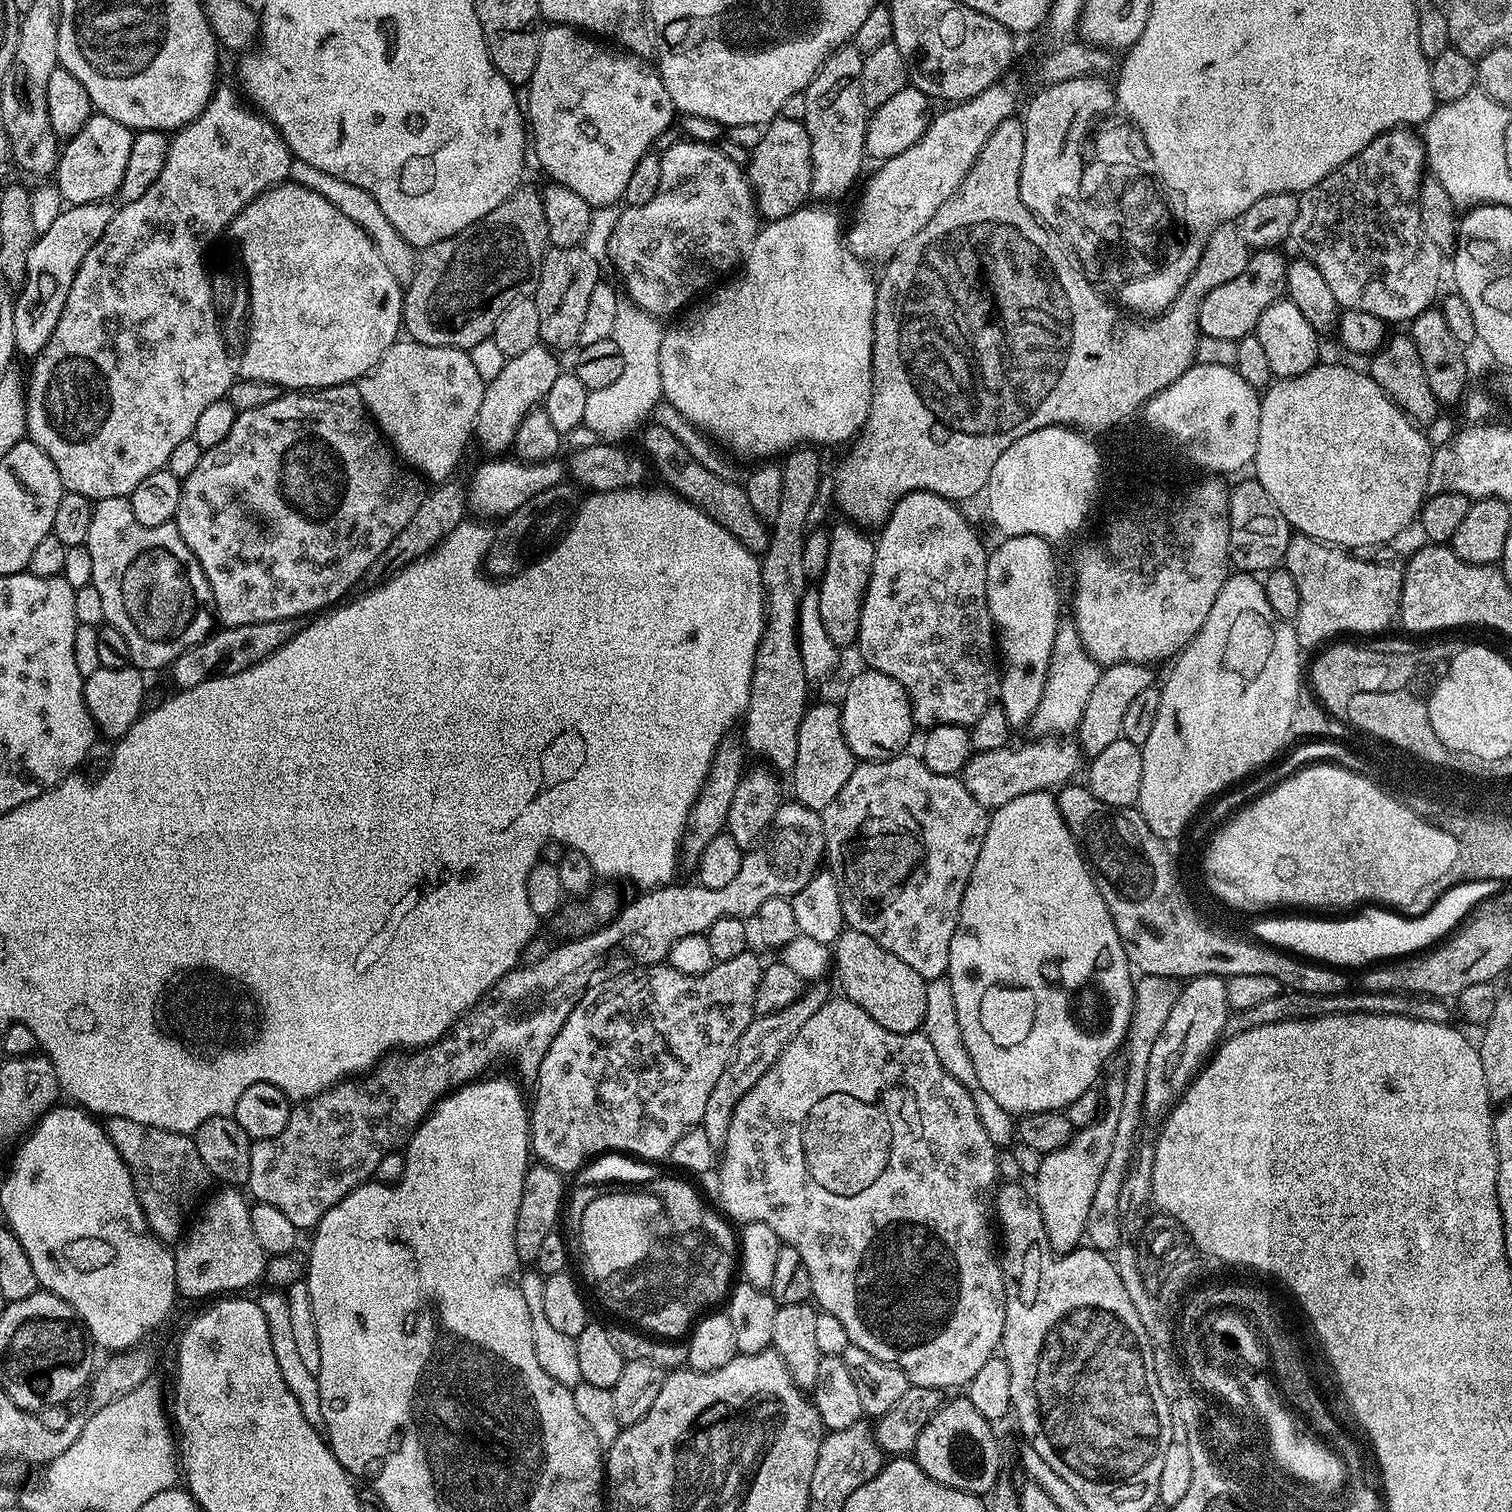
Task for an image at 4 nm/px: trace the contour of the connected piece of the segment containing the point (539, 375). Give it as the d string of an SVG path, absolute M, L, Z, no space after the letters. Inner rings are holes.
M535 344L522 354L507 357L502 371L487 381L482 394L482 406L478 406L474 432L477 437L484 439L484 448L488 454L504 454L511 449L524 415L543 401L550 385L559 378L562 365L556 359L557 353L547 344Z

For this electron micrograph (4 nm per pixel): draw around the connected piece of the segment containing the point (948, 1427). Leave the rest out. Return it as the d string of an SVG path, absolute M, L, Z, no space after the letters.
M967 1398L941 1403L940 1409L932 1415L922 1426L922 1430L916 1439L914 1459L918 1467L926 1470L934 1482L942 1482L951 1488L957 1488L963 1492L975 1492L977 1494L991 1493L997 1480L1001 1479L1000 1472L1000 1448L996 1445L996 1436L992 1433L993 1425L986 1417L971 1405Z

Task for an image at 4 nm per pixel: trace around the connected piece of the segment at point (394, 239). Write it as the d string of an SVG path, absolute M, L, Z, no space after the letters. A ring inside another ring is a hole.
M293 159L290 176L295 183L322 194L322 198L326 198L326 202L334 202L334 206L338 206L338 210L342 210L342 214L346 214L346 218L350 218L355 224L362 226L382 254L382 262L386 262L386 270L390 270L390 274L394 274L401 282L411 280L412 273L416 271L417 253L412 245L406 242L406 238L402 238L394 230L394 226L390 226L386 214L382 214L382 210L378 210L374 198L370 198L370 194L366 194L366 190L362 190L342 178L334 178L334 174L326 174L297 159Z

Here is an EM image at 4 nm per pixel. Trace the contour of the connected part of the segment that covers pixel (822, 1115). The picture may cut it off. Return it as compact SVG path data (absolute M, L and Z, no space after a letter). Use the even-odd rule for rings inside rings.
M830 998L806 1021L806 1026L802 1026L802 1030L798 1030L798 1034L794 1034L794 1038L786 1046L786 1050L782 1050L782 1054L774 1062L774 1066L770 1066L770 1070L766 1070L766 1074L762 1074L762 1078L758 1078L758 1082L744 1095L742 1102L736 1107L722 1149L724 1161L721 1162L720 1160L718 1164L718 1172L720 1168L720 1200L724 1203L725 1208L723 1208L723 1211L733 1221L740 1220L739 1222L744 1224L762 1222L766 1226L770 1226L770 1230L774 1230L774 1234L778 1234L781 1245L794 1246L794 1250L798 1250L798 1254L802 1254L802 1262L806 1262L806 1271L810 1273L811 1299L818 1305L819 1311L834 1314L834 1318L838 1318L838 1322L842 1322L842 1326L846 1329L848 1335L848 1343L866 1350L866 1354L874 1354L874 1358L878 1358L882 1362L897 1364L906 1374L909 1385L918 1388L939 1388L941 1390L947 1390L947 1388L963 1389L978 1374L978 1370L982 1369L987 1360L997 1355L1004 1339L1004 1323L1006 1322L1004 1272L1000 1269L997 1249L992 1249L994 1224L990 1219L990 1209L994 1204L994 1193L998 1187L998 1177L1000 1176L998 1162L996 1161L998 1150L990 1142L990 1138L986 1138L986 1130L982 1130L982 1122L978 1122L978 1110L974 1110L974 1098L970 1098L967 1090L957 1080L950 1078L950 1074L946 1074L942 1062L938 1062L938 1054L934 1054L934 1046L930 1046L930 1042L924 1037L923 1031L911 1032L905 1036L891 1032L886 1030L886 1026L878 1026L878 1022L874 1022L874 1018L870 1018L870 1014L866 1014L866 1010L862 1010L862 1006L858 1006L847 998L839 999Z

